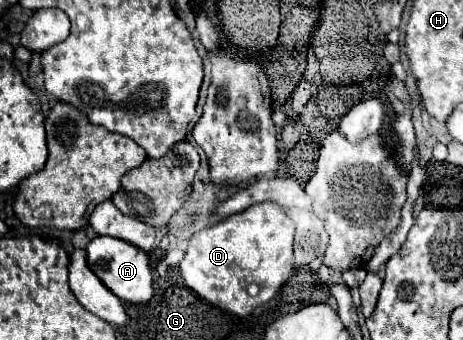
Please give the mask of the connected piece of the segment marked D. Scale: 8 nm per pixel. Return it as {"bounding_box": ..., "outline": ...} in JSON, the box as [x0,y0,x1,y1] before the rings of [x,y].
{"bounding_box":[179,203,295,317],"outline":[[[257,203],[193,235],[179,271],[187,287],[211,305],[237,317],[249,317],[255,307],[273,299],[291,277],[293,235],[295,225],[277,203]]]}

